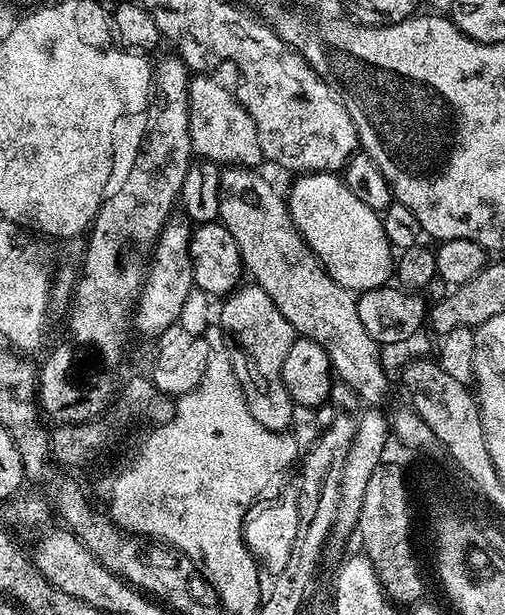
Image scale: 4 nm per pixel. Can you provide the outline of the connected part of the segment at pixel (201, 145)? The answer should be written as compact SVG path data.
M207 72L192 77L189 84L189 136L192 151L200 159L218 162L220 167L259 168L264 165L261 140L257 140L257 124L253 124L253 116L245 112L230 85L222 86Z

